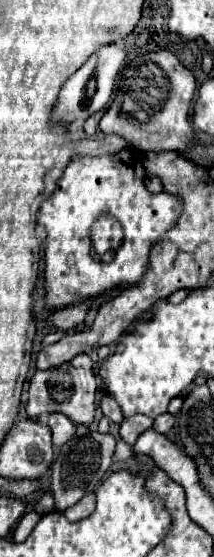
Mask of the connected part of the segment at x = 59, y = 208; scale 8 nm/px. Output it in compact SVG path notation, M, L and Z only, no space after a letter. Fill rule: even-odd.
M133 152L133 166L119 162L115 156L105 158L81 158L71 160L63 176L57 180L57 188L47 198L37 214L37 223L43 225L46 236L43 241L45 260L44 281L47 296L45 304L51 310L61 310L67 304L77 304L87 296L125 284L139 282L149 266L151 244L157 242L171 226L175 226L181 204L171 194L151 194L143 182L143 168L137 152ZM103 212L111 212L123 226L123 244L109 263L95 262L91 258L89 230L95 218Z

